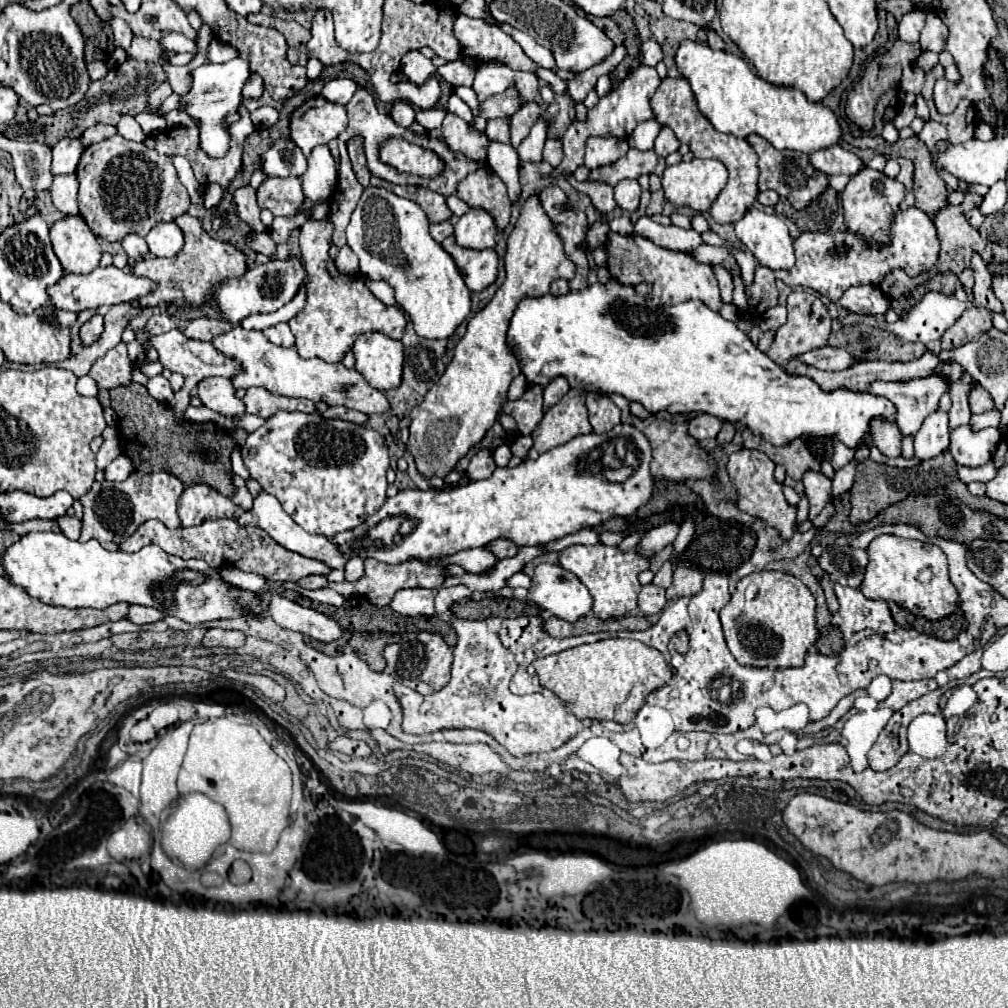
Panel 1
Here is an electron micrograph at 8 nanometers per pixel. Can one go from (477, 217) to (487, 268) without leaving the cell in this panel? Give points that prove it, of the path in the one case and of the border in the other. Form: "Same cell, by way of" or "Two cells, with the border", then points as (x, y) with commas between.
Two cells, with the border (453, 236), (456, 240), (456, 243), (460, 245), (460, 247), (466, 247), (466, 249), (482, 250), (494, 248)

